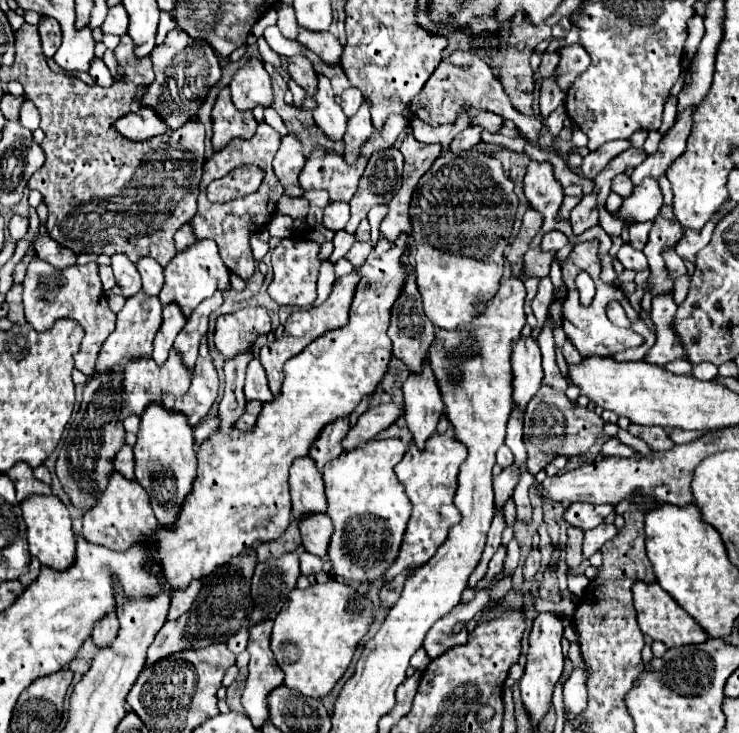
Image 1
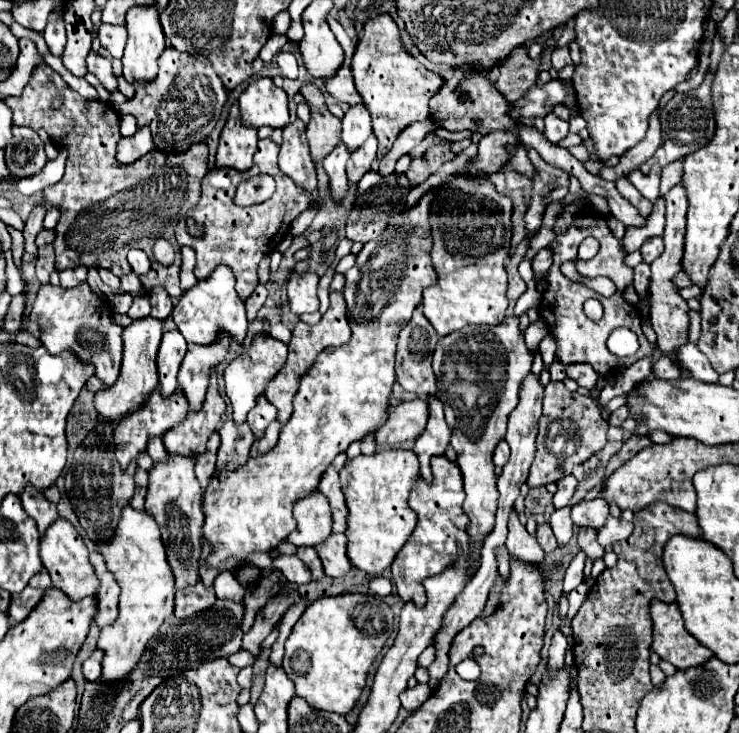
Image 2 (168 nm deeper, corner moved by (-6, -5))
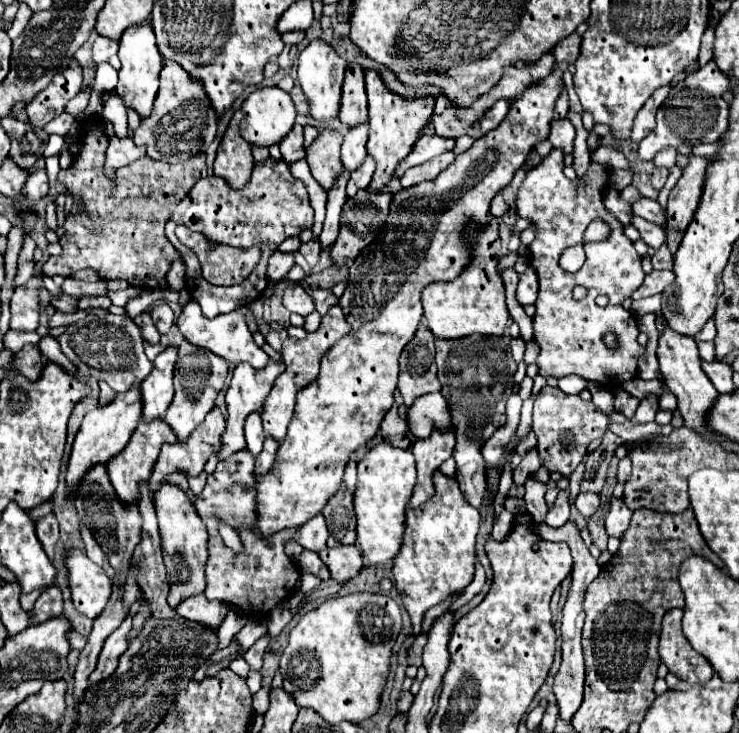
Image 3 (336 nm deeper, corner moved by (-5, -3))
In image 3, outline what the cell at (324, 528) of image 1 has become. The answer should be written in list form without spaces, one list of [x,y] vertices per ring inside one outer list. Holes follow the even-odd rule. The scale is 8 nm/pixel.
[[[355,545],[325,547],[319,551],[319,557],[329,567],[331,579],[335,579],[337,583],[345,583],[353,579],[363,567],[363,557]]]

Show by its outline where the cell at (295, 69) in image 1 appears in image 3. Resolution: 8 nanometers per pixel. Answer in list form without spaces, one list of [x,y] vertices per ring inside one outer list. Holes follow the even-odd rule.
[[[321,131],[319,137],[307,147],[307,163],[317,183],[329,191],[341,169],[341,143],[343,135],[337,131]]]

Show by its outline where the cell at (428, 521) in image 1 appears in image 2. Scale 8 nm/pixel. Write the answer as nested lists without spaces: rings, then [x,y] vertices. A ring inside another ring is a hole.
[[[442,455],[442,457],[432,457],[430,467],[432,467],[434,481],[428,485],[424,479],[416,479],[408,499],[408,507],[418,515],[418,525],[408,537],[408,541],[404,543],[404,547],[398,551],[396,559],[392,561],[392,577],[398,595],[402,597],[402,601],[416,603],[416,607],[424,607],[426,603],[422,581],[426,577],[444,573],[452,563],[456,563],[460,553],[466,555],[468,541],[470,541],[466,533],[470,519],[462,511],[464,489],[462,489],[462,475],[458,465],[450,463]]]

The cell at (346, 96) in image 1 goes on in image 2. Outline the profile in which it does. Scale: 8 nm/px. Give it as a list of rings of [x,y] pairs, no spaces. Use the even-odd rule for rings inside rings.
[[[354,105],[342,119],[342,141],[350,153],[360,149],[372,133],[370,113],[364,105]]]

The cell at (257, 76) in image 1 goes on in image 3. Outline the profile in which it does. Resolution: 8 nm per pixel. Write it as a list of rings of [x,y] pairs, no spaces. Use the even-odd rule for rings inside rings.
[[[265,87],[253,91],[243,101],[241,135],[251,145],[273,145],[291,131],[295,123],[295,105],[289,93],[279,87]]]

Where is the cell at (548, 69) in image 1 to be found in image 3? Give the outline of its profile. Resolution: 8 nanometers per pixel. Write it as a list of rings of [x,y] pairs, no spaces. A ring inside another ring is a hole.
[[[571,33],[569,37],[565,37],[563,41],[559,41],[553,49],[553,55],[557,61],[567,61],[573,63],[579,57],[579,45],[581,45],[581,37],[577,33]]]

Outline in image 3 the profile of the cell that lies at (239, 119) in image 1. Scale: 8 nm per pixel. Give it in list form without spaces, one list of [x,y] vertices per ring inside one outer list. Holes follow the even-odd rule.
[[[235,111],[217,149],[215,171],[213,171],[215,175],[225,177],[233,189],[245,187],[255,163],[251,155],[251,145],[239,133],[239,121],[241,121],[241,111]]]

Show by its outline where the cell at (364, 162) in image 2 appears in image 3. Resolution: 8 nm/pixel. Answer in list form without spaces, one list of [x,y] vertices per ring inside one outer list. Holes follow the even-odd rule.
[[[367,155],[367,157],[365,157],[365,161],[361,163],[361,167],[359,167],[359,169],[355,169],[355,171],[351,173],[351,179],[349,179],[349,183],[347,183],[347,195],[349,195],[349,197],[353,197],[357,191],[367,189],[367,187],[369,187],[369,183],[371,183],[373,171],[375,171],[375,161]]]

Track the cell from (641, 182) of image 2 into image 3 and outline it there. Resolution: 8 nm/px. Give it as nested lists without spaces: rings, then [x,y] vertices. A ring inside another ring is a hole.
[[[661,149],[661,151],[655,155],[653,163],[655,163],[655,167],[671,169],[671,167],[675,165],[675,155],[677,155],[677,151],[675,151],[675,149]]]

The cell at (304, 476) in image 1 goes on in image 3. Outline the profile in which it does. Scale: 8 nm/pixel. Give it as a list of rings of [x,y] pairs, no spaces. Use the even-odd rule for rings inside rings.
[[[319,513],[315,515],[311,521],[307,521],[305,525],[301,525],[295,533],[295,541],[309,551],[317,551],[317,549],[325,549],[327,543],[327,525],[325,525],[325,517]]]

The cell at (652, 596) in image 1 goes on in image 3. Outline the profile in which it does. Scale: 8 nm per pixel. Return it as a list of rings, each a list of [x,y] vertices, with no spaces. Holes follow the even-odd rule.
[[[669,609],[663,617],[663,629],[659,637],[661,661],[679,679],[705,685],[713,677],[713,667],[701,653],[697,653],[689,645],[687,637],[681,631],[681,617],[683,609]]]

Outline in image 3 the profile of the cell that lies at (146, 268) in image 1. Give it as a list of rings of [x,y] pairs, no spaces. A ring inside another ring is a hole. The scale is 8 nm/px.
[[[155,305],[153,311],[151,311],[151,317],[153,317],[153,323],[159,329],[159,333],[167,333],[171,323],[173,323],[173,319],[175,319],[175,315],[173,315],[169,305]]]

